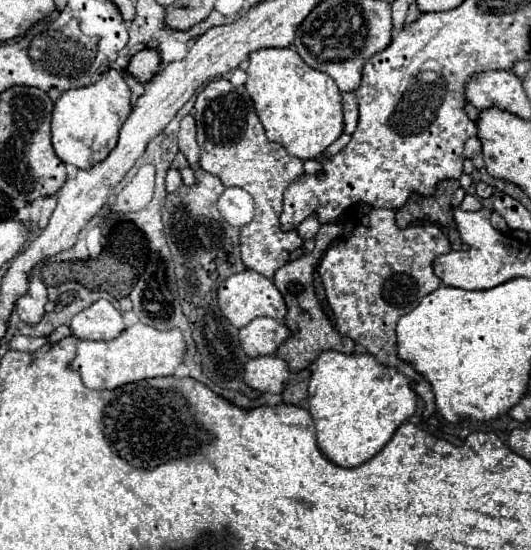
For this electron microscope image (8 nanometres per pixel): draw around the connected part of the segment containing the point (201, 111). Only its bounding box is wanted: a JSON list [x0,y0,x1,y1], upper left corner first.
[196,79,304,279]

